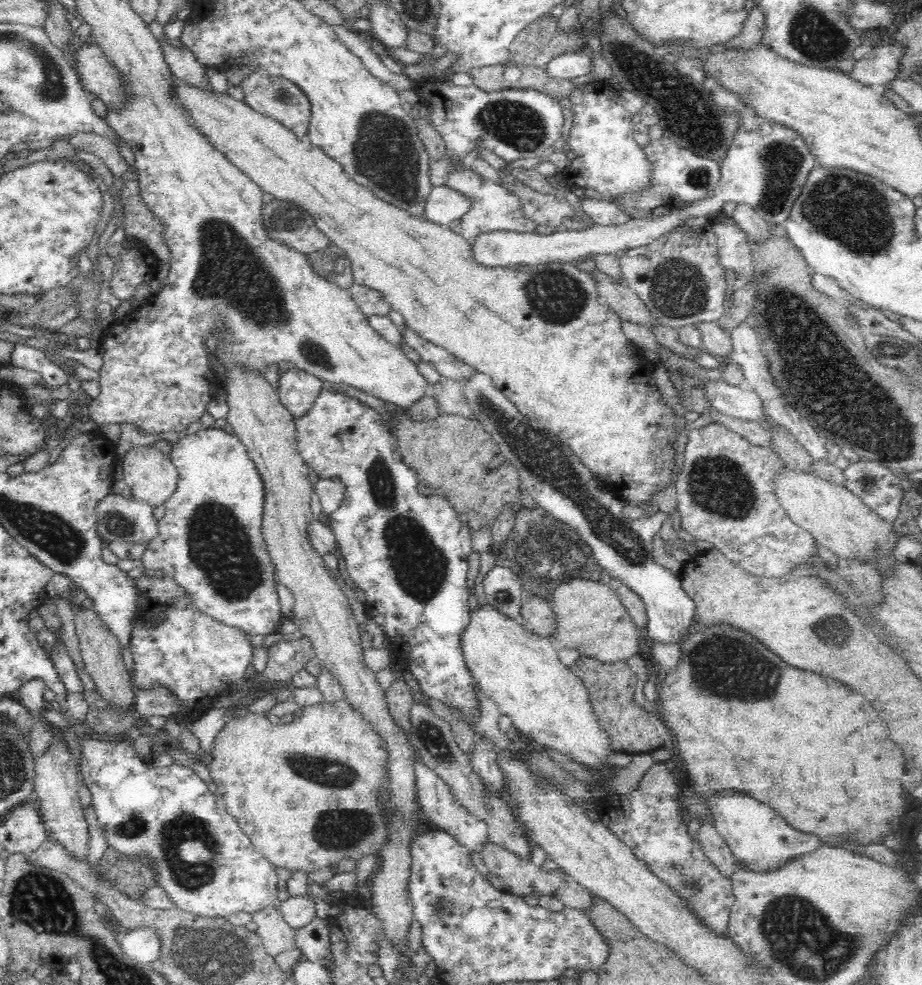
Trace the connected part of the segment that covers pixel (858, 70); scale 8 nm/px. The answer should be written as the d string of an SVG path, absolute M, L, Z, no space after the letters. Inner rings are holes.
M891 43L872 50L864 57L855 60L853 69L848 75L862 84L874 88L888 85L897 74L897 66L902 56L903 48Z

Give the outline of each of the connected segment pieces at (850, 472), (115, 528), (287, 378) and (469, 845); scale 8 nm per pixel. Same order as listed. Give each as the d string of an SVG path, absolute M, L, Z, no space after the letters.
M862 461L851 464L845 471L846 488L858 495L870 509L876 511L884 519L893 520L897 517L903 495L904 479L894 475L895 470L886 468L876 462L862 463Z
M108 493L95 508L99 537L104 543L122 541L149 544L158 532L158 520L152 515L153 507L134 496L127 498L120 493Z
M289 369L280 375L279 400L299 419L310 412L324 389L325 384L319 378L303 371Z
M420 760L415 764L416 789L418 789L418 803L423 817L432 827L448 832L459 844L464 845L470 852L481 854L489 842L486 824L477 817L468 814L468 811L456 801L452 791L433 769L428 768Z

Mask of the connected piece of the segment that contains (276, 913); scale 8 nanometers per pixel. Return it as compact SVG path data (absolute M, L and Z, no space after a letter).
M272 904L252 913L252 918L270 955L276 957L287 950L296 949L295 928L284 920L281 910L276 906Z

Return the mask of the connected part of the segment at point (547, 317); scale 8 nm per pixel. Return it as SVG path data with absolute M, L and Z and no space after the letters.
M174 78L174 80L180 100L190 111L190 116L195 120L197 128L212 141L216 149L224 152L228 159L232 161L232 164L246 173L256 184L259 184L265 193L272 194L276 199L294 201L303 209L306 209L306 212L312 215L317 227L332 243L338 245L350 257L354 282L380 291L384 300L389 302L396 312L402 314L408 328L416 332L422 339L444 348L449 354L462 360L464 364L472 366L476 371L492 377L494 387L518 407L518 410L524 416L527 416L533 423L541 425L543 430L549 430L552 434L555 434L560 442L567 444L595 478L602 478L603 485L607 486L612 494L624 500L632 508L635 506L647 507L652 502L652 496L661 494L672 486L672 474L674 474L674 468L676 468L676 424L678 424L678 414L676 414L674 407L672 408L672 406L666 404L664 394L658 390L658 384L656 384L652 373L657 362L648 359L635 344L626 339L622 331L621 317L614 312L610 303L600 296L598 281L596 281L592 272L580 270L574 262L539 264L538 285L536 285L536 274L534 274L531 267L511 270L508 267L484 266L484 264L476 261L472 250L472 242L465 239L459 232L454 232L447 226L430 222L426 218L410 216L406 211L378 198L368 188L352 180L337 160L330 158L320 147L313 145L309 138L298 139L294 131L285 128L277 120L272 120L256 112L244 100L236 100L229 95L212 90L190 88L178 78Z

